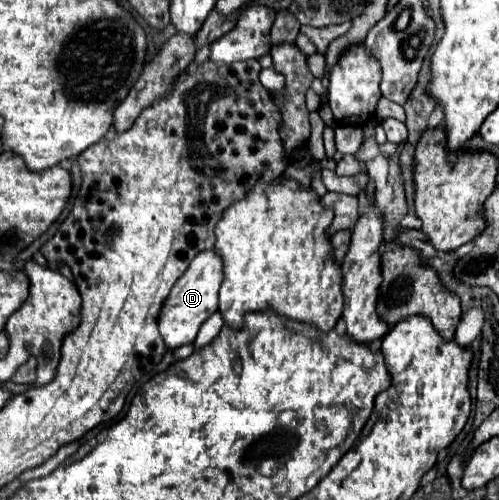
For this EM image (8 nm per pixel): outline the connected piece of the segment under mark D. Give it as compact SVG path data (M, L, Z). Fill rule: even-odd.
M216 249L202 251L192 259L186 273L172 287L172 291L162 307L162 313L160 313L158 325L160 325L160 335L166 343L166 347L170 347L170 349L182 347L196 339L196 333L202 327L202 323L212 313L216 313L216 289L220 289L220 277L224 277L224 273L222 273L220 257L216 257Z

